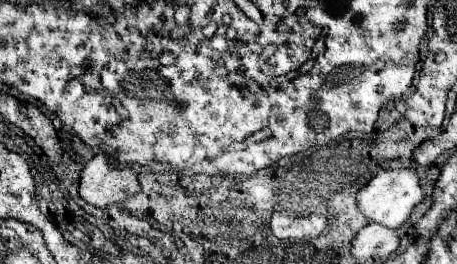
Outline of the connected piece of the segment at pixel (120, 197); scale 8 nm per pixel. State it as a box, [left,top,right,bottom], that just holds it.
[79,155,141,209]

